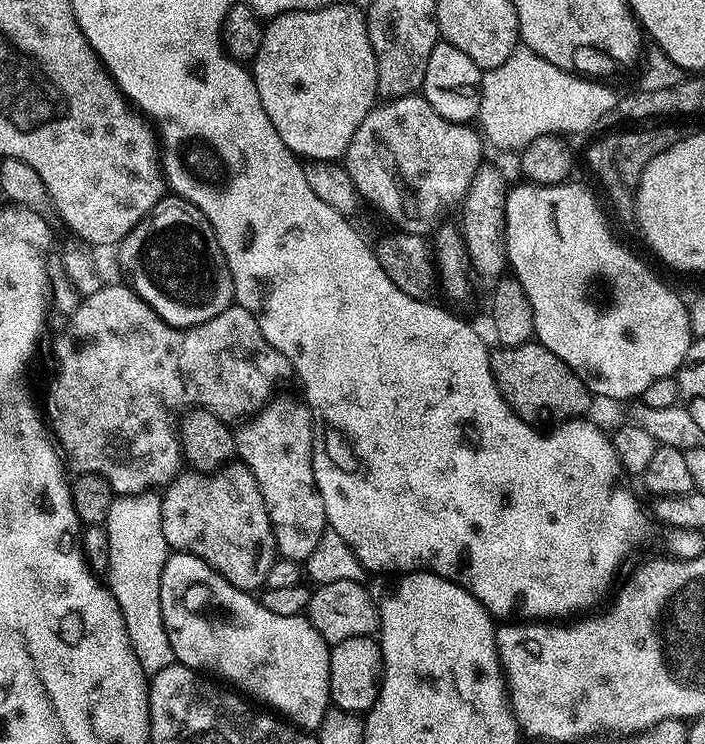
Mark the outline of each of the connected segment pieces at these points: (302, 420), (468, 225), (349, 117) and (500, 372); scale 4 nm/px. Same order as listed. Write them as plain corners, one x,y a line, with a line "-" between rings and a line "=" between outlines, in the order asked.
268,406
258,415
235,429
236,456
239,463
246,465
250,474
262,490
262,502
266,502
266,514
270,514
270,526
274,530
277,553
285,560
307,562
318,546
324,529
328,527
326,510
322,506
322,494
314,482
312,465
312,411
306,406
300,408
272,408
=
482,166
474,178
467,195
464,196
464,202
459,209
460,225
458,231
464,238
466,254
468,255
468,266
473,277
480,280
492,280
496,282
505,275
508,268
508,255
506,254
506,242
504,241
504,215
506,214
506,198
510,187
509,181
504,181
504,176
496,168
=
333,2
328,8
311,8
305,12
284,12
264,24
262,46
250,61
250,71
262,98
262,110
274,122
278,138
297,158
308,162
340,162
348,153
354,130
377,103
378,66
370,46
368,22
363,11
352,4
=
529,342
513,348
497,347
491,357
494,382
502,398
506,398
514,414
528,424
544,430
589,415
588,407
594,403
592,393
582,378
578,378
578,374
574,374
574,370
570,370
570,366
566,366
558,354
550,354
546,346
539,342

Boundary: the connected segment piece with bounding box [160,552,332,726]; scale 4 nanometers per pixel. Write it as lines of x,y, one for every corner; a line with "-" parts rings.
172,552
166,566
162,566
160,601
162,622
166,626
166,638
170,638
170,650
174,650
175,663
195,668
201,674
217,672
221,681
229,680
224,682
253,701
261,700
265,709
279,714
285,721
295,721
300,726
320,725
332,699
330,646
320,637
318,630
314,630
307,615
274,614
274,610
267,608
253,593
226,582
226,578
202,562
202,558
185,552

